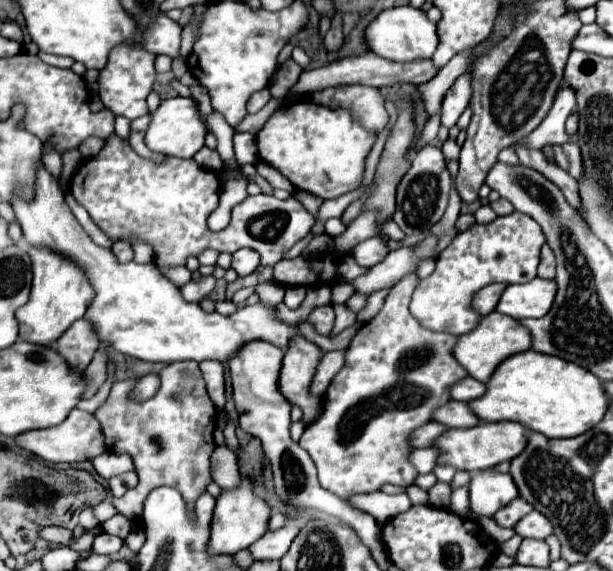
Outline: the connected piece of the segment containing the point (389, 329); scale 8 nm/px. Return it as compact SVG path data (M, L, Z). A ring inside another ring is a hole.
M409 274L401 282L397 282L385 298L379 314L361 326L355 334L349 352L345 356L345 366L329 384L327 394L323 396L323 412L321 416L305 428L299 446L309 452L317 466L319 484L337 494L339 498L349 498L353 494L367 494L379 490L381 484L389 482L395 486L411 486L417 478L415 466L409 462L409 454L413 450L409 438L411 432L433 420L433 412L451 400L449 390L455 382L463 380L467 374L465 368L455 360L453 346L457 344L455 334L439 334L433 330L425 330L417 318L409 312L411 294L417 288L417 276Z

